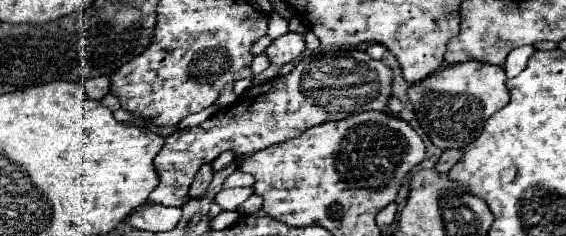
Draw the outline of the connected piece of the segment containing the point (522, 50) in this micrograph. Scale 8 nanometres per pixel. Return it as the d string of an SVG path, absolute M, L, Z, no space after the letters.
M523 45L523 47L517 47L517 49L513 49L511 53L509 53L509 57L507 57L507 63L505 63L505 73L507 73L507 77L511 79L511 77L517 77L525 67L527 67L527 61L529 61L529 57L535 53L535 47L531 47L531 45Z

